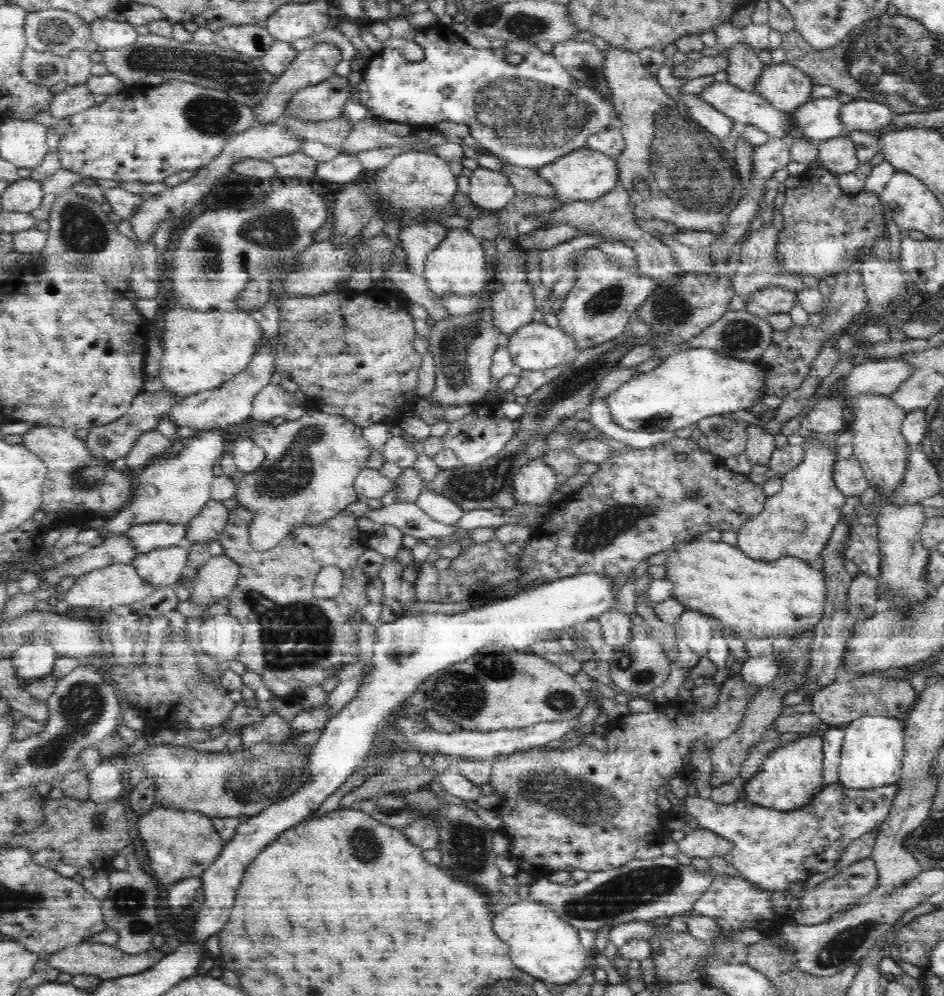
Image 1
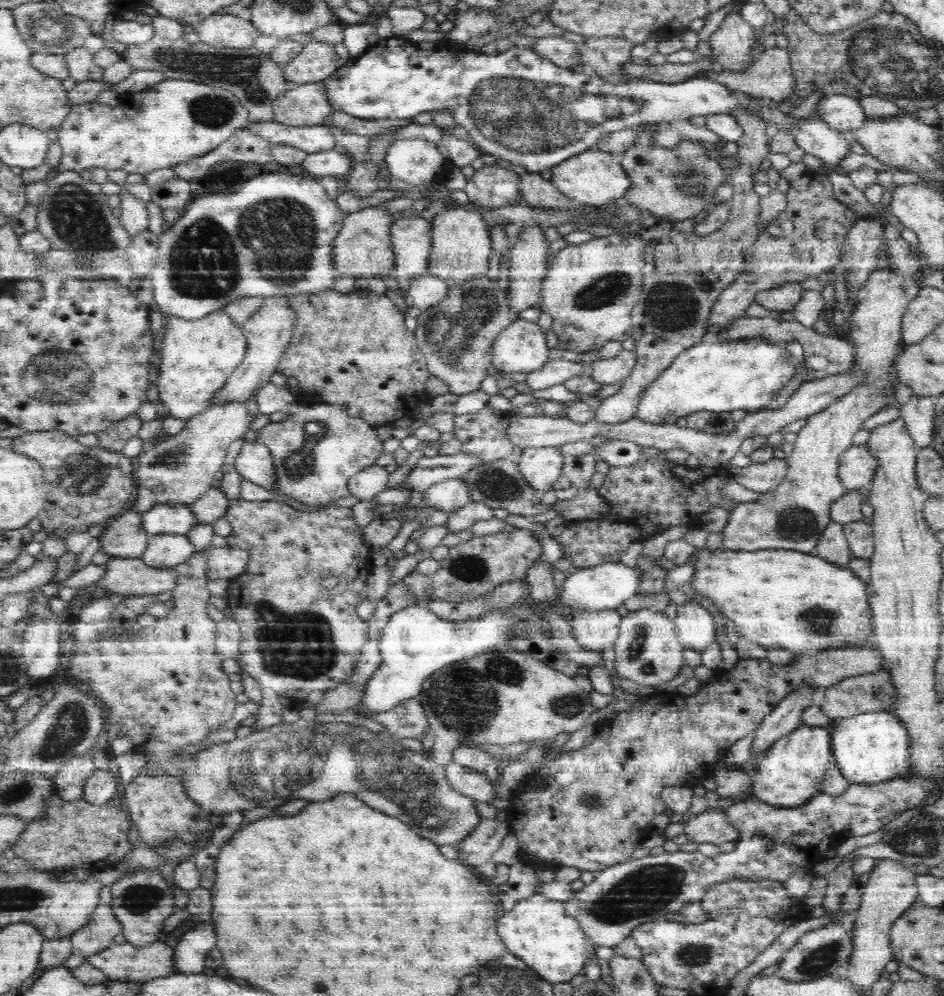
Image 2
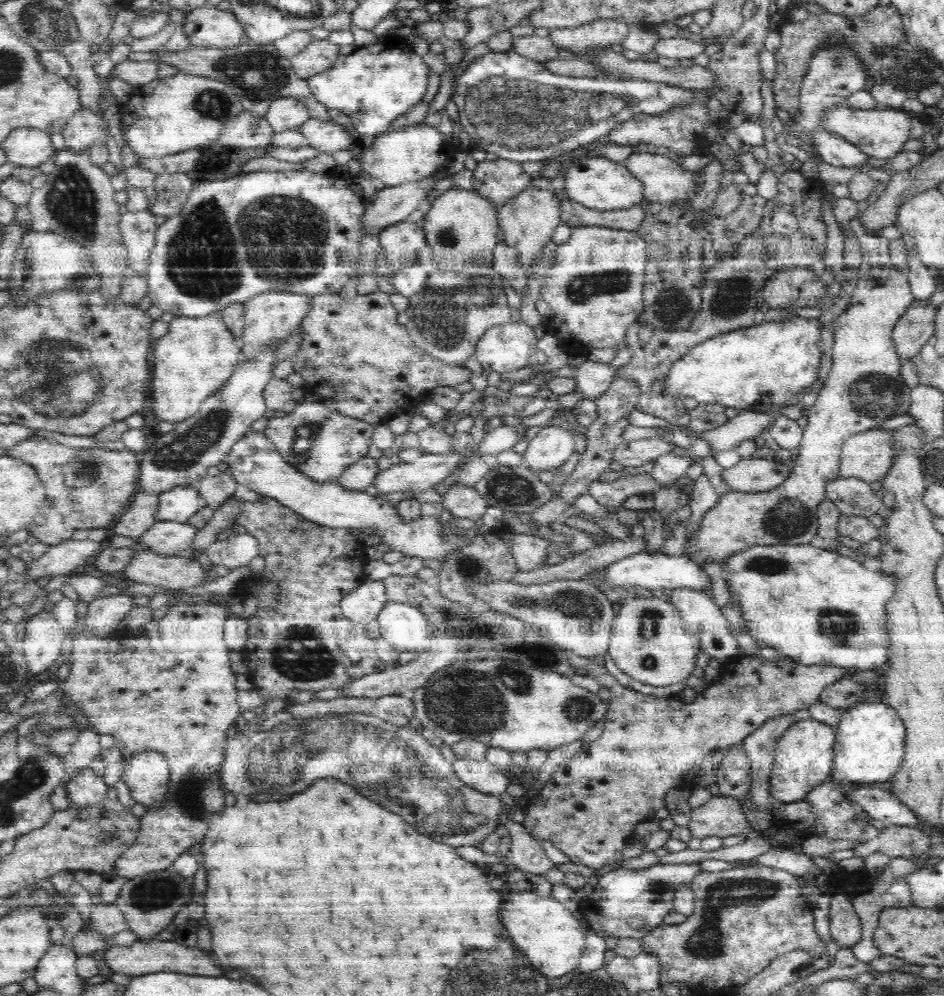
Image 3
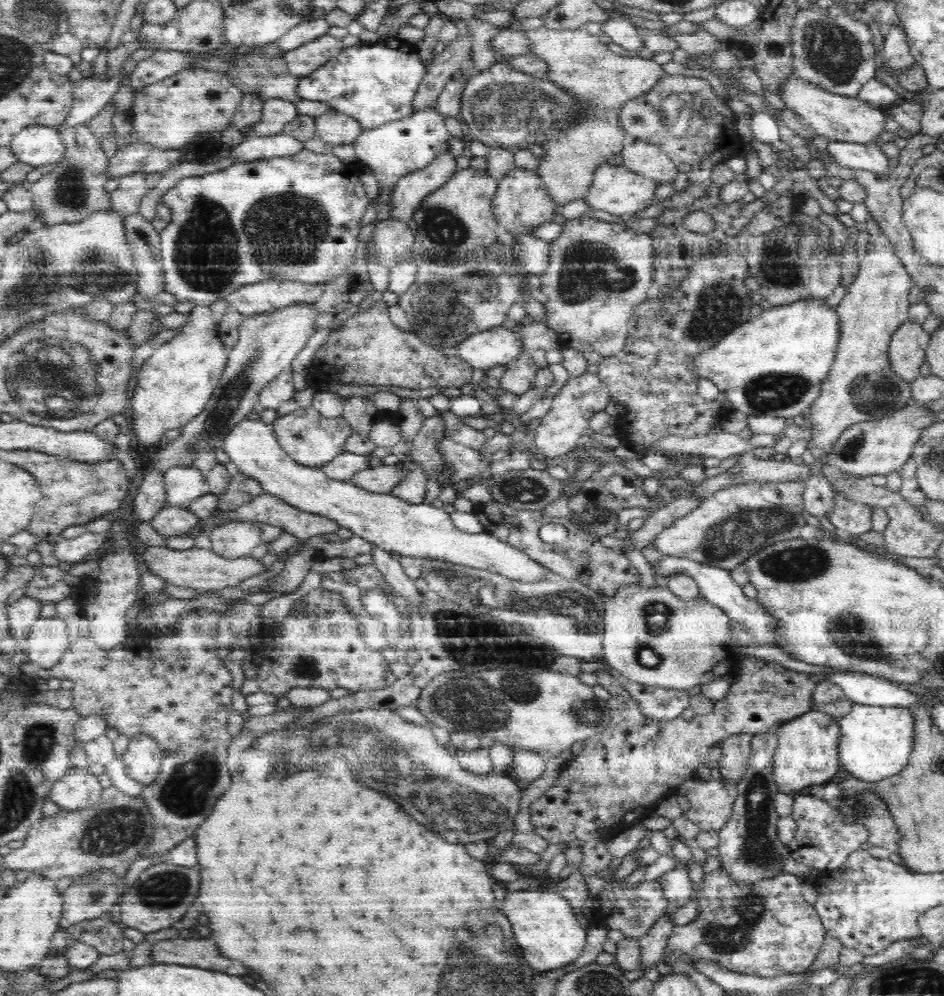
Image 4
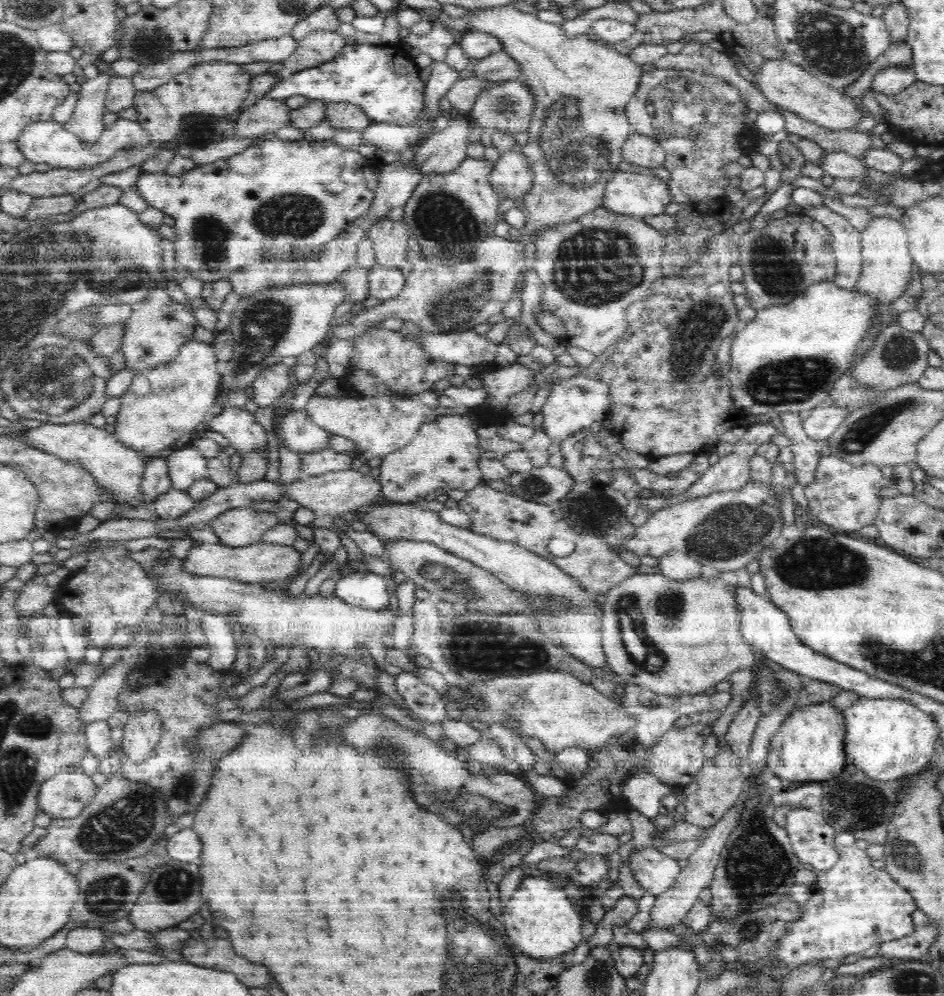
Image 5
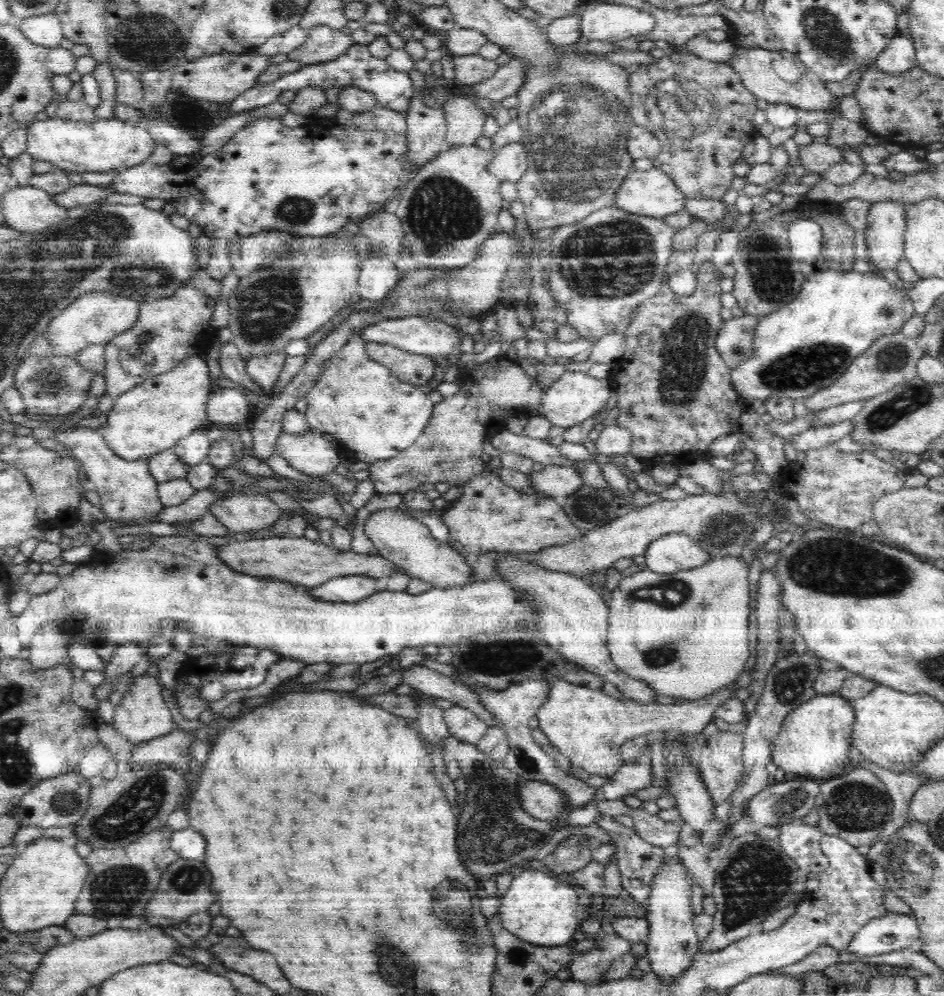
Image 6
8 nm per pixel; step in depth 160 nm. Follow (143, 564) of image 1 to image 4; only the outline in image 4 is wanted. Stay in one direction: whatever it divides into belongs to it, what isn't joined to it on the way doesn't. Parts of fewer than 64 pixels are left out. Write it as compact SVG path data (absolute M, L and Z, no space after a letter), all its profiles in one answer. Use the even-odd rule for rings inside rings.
M167 505L157 512L149 524L159 534L168 538L169 536L185 536L190 532L195 532L199 519L198 515L190 511L189 508Z

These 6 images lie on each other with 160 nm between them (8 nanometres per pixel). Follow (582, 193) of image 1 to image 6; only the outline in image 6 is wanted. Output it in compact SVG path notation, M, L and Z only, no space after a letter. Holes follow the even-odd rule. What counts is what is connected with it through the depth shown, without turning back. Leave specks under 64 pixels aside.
M654 166L646 171L631 169L615 190L613 204L620 207L620 210L629 213L662 218L684 210L686 199L686 195L677 190L676 183L672 182L672 177Z

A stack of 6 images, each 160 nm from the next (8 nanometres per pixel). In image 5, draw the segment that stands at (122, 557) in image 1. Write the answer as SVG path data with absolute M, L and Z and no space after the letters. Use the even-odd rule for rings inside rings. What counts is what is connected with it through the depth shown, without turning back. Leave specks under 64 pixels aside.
M154 456L146 461L142 480L144 504L150 506L156 497L170 491L172 488L172 480L170 479L168 471L168 461L158 456Z

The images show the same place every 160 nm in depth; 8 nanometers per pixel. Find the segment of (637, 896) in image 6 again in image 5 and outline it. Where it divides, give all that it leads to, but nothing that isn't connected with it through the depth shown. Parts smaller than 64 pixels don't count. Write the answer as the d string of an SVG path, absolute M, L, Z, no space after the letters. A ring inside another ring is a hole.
M640 848L630 856L632 876L640 888L652 896L667 892L675 884L681 870L678 861L668 858L658 848Z

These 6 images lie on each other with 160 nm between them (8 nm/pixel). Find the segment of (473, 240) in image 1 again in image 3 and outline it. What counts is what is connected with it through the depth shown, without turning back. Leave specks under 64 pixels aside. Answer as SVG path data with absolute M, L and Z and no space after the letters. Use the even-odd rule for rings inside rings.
M451 187L426 207L420 224L426 233L427 245L431 249L436 269L461 274L476 263L492 266L494 249L501 240L498 236L496 205L476 189Z

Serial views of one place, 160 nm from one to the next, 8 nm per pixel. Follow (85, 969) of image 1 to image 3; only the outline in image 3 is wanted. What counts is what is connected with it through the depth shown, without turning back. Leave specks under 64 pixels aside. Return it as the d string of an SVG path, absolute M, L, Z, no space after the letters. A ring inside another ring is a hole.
M160 939L137 940L131 946L110 947L104 957L108 967L114 973L127 974L132 978L155 972L177 972L196 976L220 976L220 964L214 962L210 954L204 950L190 946L181 946L176 941L161 941Z

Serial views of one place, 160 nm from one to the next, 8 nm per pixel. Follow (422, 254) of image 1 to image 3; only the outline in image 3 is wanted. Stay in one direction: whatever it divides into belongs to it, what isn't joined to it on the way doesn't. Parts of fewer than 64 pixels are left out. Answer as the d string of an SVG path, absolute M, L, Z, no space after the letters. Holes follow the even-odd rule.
M406 220L386 228L381 232L379 241L386 250L387 264L393 270L403 270L416 262L420 250L427 244L421 224Z

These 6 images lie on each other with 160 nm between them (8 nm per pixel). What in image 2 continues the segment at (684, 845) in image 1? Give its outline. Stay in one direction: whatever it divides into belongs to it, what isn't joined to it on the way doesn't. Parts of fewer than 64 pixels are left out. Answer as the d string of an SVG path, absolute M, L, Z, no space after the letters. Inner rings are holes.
M706 810L690 816L685 823L683 832L687 835L688 843L714 844L717 847L725 842L739 840L738 831L729 825L723 810Z

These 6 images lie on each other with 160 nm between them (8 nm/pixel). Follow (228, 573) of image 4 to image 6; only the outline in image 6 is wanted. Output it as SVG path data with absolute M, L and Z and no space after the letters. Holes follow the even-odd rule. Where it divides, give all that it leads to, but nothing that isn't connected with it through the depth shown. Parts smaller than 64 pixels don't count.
M268 537L252 538L245 541L236 541L220 546L215 552L219 562L228 566L229 570L240 572L240 574L253 577L264 577L268 580L282 580L292 585L302 587L318 587L331 578L344 576L361 575L367 578L384 578L394 572L402 572L382 555L357 554L352 549L341 552L334 545L327 546L321 541L312 541L306 537Z

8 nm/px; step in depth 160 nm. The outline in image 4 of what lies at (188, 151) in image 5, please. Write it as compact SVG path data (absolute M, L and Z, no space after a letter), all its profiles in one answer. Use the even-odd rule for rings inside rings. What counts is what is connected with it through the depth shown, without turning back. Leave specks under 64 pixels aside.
M279 133L274 136L248 134L244 142L240 142L228 151L228 157L232 157L237 162L264 160L300 152L304 145L288 134Z

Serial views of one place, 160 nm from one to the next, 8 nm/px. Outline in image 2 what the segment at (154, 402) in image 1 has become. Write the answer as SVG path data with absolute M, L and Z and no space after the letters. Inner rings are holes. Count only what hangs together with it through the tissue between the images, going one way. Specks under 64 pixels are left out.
M138 414L112 423L106 430L95 433L98 446L107 451L120 451L127 440L137 436L142 426Z

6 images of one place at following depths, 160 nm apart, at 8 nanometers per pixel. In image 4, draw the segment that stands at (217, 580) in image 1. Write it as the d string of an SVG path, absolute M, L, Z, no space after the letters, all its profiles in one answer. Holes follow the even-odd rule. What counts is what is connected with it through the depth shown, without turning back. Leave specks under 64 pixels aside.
M231 521L207 530L211 549L225 559L240 559L252 554L263 542L262 530L254 523Z

